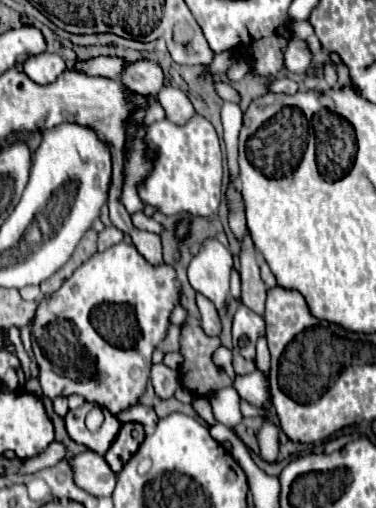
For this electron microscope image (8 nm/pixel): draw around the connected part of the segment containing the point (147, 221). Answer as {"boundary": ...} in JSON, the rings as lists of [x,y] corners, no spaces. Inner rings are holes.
{"boundary":[[[140,211],[140,213],[136,213],[136,215],[132,215],[132,223],[134,223],[134,227],[138,227],[138,229],[142,229],[142,231],[156,233],[158,237],[162,237],[162,235],[164,235],[162,225],[160,225],[160,223],[156,223],[152,217],[146,217],[142,211]]]}

